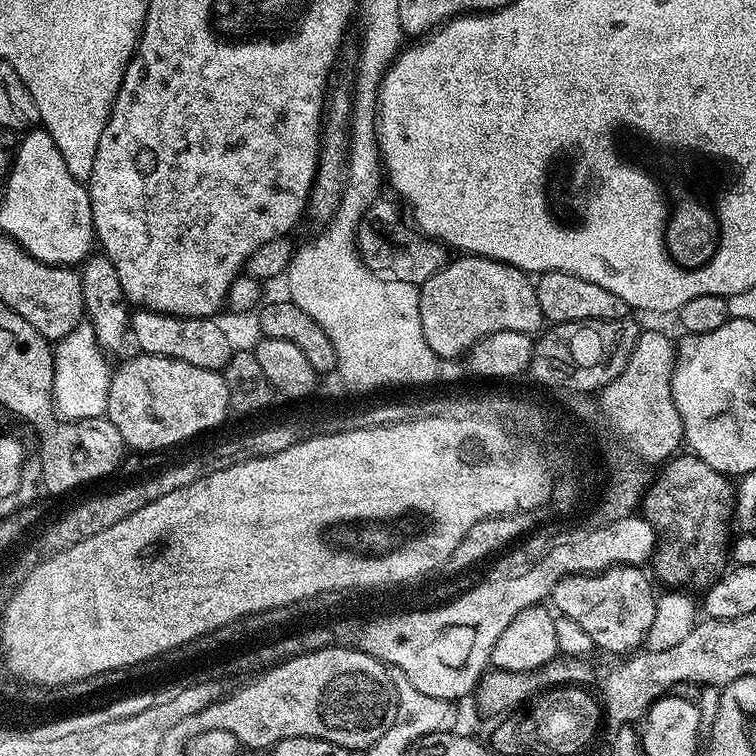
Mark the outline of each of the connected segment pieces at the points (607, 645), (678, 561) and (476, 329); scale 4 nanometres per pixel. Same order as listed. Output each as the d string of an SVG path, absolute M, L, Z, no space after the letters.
M616 564L604 572L563 576L552 591L551 607L559 615L570 618L570 622L578 622L578 626L590 634L597 649L623 654L635 653L648 639L658 599L658 592L652 589L653 581L649 573L644 571L643 567L634 564Z
M673 455L661 467L665 468L660 473L655 473L648 491L643 496L642 515L658 533L658 543L650 561L650 568L654 576L656 571L655 579L668 584L664 586L669 589L680 590L688 586L684 584L693 584L694 587L700 588L699 590L704 590L726 571L724 556L726 560L726 549L730 544L728 519L733 519L734 516L734 484L729 477L706 466L706 462L702 462L696 456L680 455Z
M461 255L460 260L449 259L426 283L419 285L418 314L422 318L422 334L426 334L426 346L434 350L441 361L448 362L455 356L463 357L482 338L498 334L498 330L518 330L536 334L545 327L542 306L538 306L538 294L533 277L506 262L491 260L485 256Z

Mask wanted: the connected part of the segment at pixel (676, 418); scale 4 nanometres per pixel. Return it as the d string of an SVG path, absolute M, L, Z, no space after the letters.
M641 331L622 374L618 374L614 382L610 382L598 393L601 406L608 411L608 416L616 427L615 435L625 445L633 444L636 447L635 455L641 461L667 461L679 449L676 447L684 444L682 418L672 397L672 371L675 365L674 340L664 332Z

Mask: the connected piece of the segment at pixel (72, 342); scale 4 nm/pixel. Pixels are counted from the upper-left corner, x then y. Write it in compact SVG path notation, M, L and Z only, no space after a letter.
M81 322L74 330L70 330L70 334L66 334L66 338L55 341L54 359L62 369L63 419L75 422L103 417L108 410L108 391L113 369L108 368L109 357L98 346L92 325Z

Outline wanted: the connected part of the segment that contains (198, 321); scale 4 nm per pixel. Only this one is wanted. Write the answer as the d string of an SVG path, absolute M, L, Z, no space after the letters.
M136 308L130 316L130 336L141 353L146 356L165 356L174 358L178 362L190 362L190 366L202 366L202 370L220 372L226 362L230 362L233 350L228 339L222 334L221 327L216 325L215 319L207 316L171 316L155 312L149 308Z

